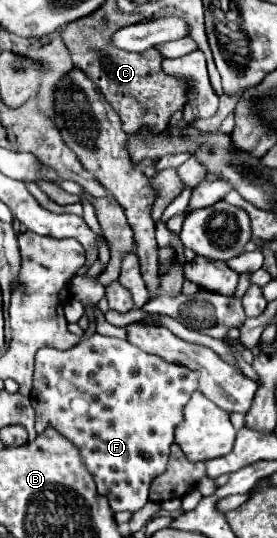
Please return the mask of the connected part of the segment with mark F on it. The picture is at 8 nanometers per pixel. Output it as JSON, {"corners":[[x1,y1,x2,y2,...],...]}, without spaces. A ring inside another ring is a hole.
{"corners":[[94,332,68,350,42,348,36,354,36,372,32,388,32,406,36,410,36,430,52,426,80,448,80,454,94,476,98,494,108,496,114,512,136,512,148,502,148,488,154,476,166,470,174,430,182,424,182,408,192,392,198,390,198,372,186,366,166,362,160,356,142,352,126,340]]}

